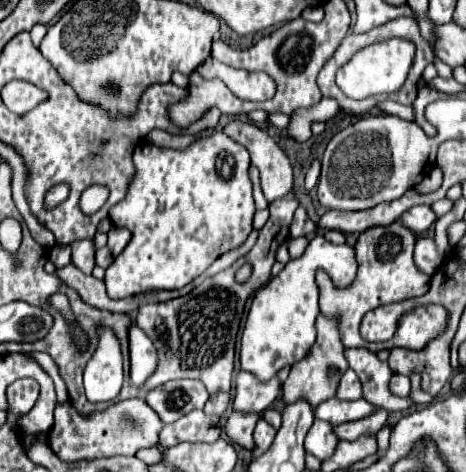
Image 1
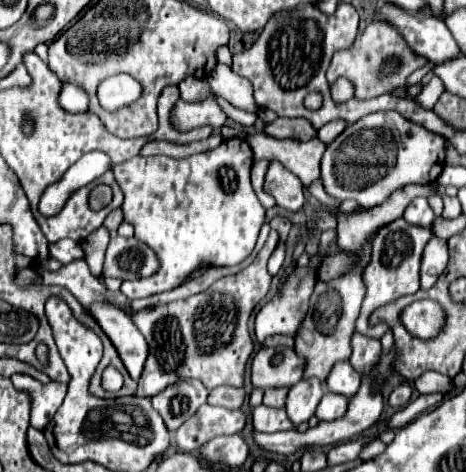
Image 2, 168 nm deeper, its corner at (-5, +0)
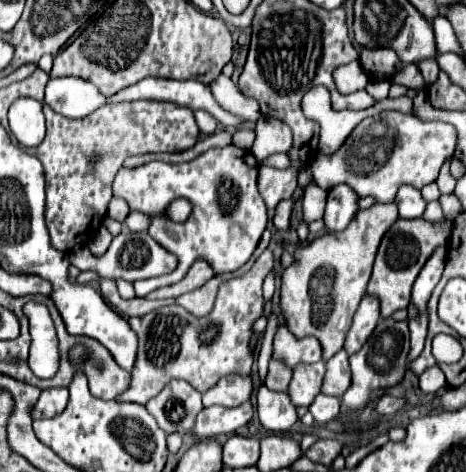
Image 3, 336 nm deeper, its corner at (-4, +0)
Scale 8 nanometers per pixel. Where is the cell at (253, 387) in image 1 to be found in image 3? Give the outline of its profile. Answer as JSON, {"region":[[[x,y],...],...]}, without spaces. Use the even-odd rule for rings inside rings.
{"region":[[[282,325],[274,335],[274,357],[284,361],[288,367],[298,363],[316,363],[322,359],[322,347],[314,337],[292,337],[290,331]]]}

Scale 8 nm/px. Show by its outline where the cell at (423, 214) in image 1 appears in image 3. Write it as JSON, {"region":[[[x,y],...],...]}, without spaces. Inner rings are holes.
{"region":[[[402,185],[398,189],[398,195],[396,195],[394,203],[398,205],[398,213],[400,213],[402,219],[422,217],[424,207],[426,207],[426,201],[422,199],[420,191],[416,187],[410,187],[410,185]]]}

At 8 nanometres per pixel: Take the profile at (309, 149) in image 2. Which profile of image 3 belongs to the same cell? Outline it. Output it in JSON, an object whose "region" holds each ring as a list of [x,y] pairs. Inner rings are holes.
{"region":[[[260,117],[256,121],[256,139],[252,145],[254,157],[262,163],[268,155],[286,153],[292,147],[292,131],[286,123],[270,117]]]}

